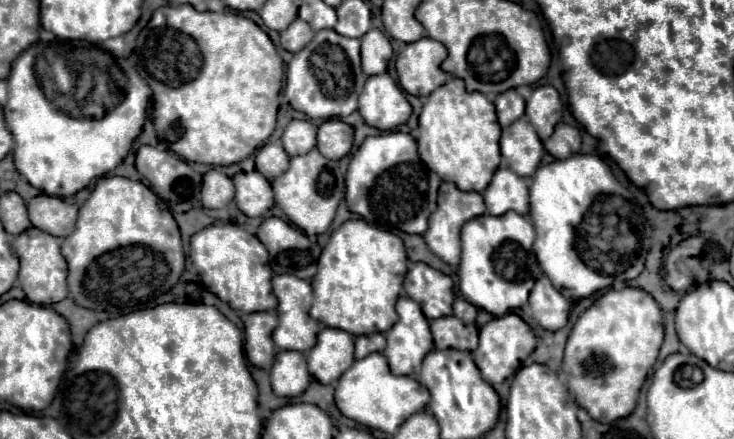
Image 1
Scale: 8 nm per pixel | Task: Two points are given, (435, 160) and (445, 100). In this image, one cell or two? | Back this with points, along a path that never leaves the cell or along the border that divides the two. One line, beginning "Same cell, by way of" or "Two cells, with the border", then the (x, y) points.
Same cell, by way of (433, 158)

